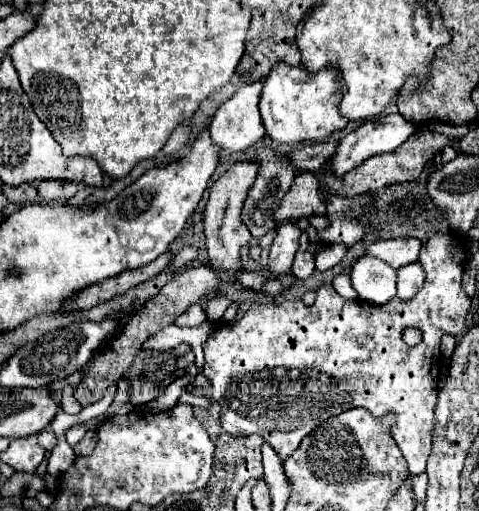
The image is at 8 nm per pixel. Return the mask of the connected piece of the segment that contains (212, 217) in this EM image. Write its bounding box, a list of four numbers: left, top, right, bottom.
[204,161,258,275]

